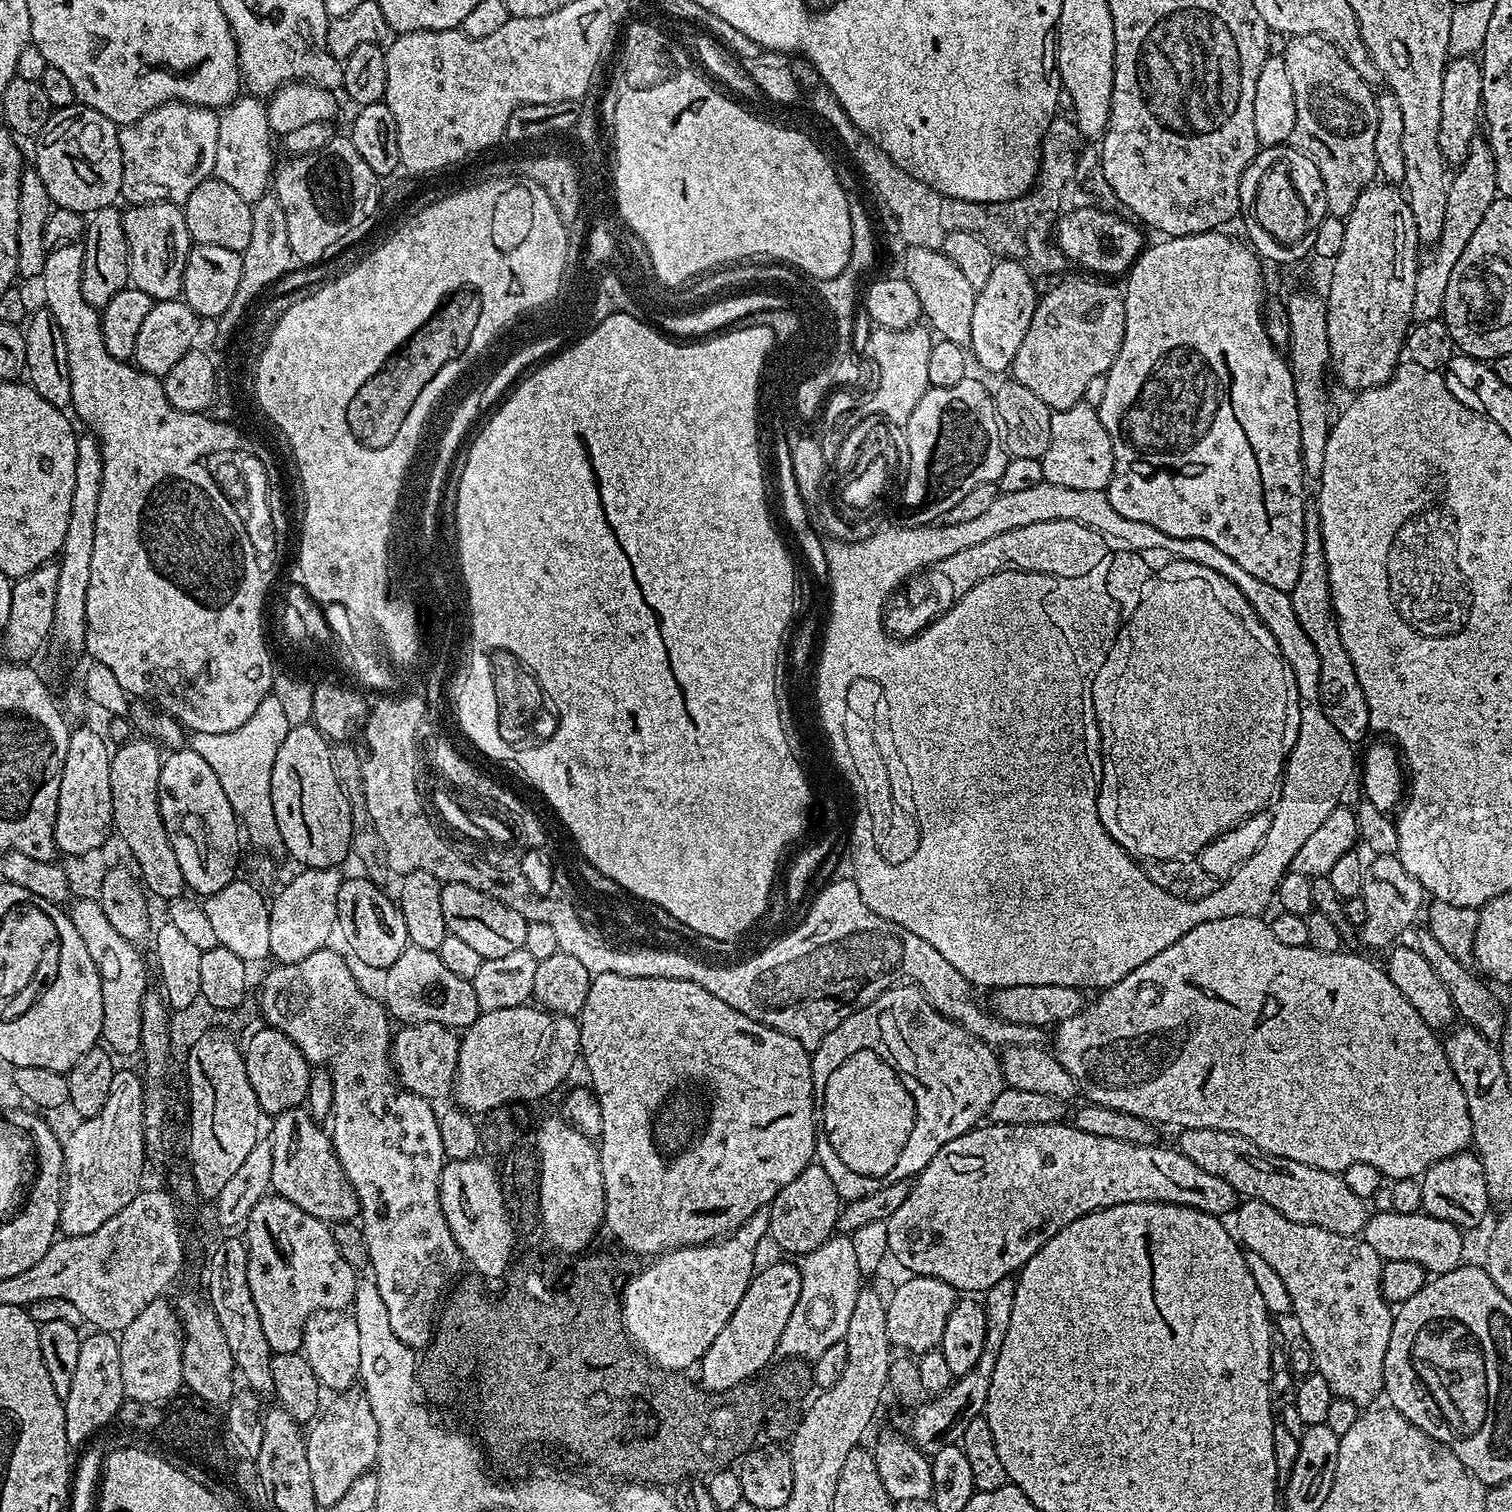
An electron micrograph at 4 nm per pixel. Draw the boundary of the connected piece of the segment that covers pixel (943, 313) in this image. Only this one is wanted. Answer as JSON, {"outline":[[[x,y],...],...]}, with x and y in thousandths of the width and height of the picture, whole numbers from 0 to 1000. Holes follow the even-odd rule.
{"outline":[[[603,163],[598,169],[597,185],[604,189],[610,211],[614,218],[620,220],[621,224],[628,225],[632,228],[642,228],[642,213],[644,211],[644,200],[646,190],[642,189],[642,186],[636,182],[636,179],[626,171],[624,165],[618,163]],[[622,219],[622,220],[620,220]]]}

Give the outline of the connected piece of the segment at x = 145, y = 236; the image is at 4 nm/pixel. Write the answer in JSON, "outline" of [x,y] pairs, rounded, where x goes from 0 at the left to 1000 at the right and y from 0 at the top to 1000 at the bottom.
{"outline":[[[116,134],[91,135],[81,141],[85,161],[85,181],[87,190],[101,196],[101,199],[115,198],[122,192],[122,180],[128,158],[124,155],[121,137]]]}

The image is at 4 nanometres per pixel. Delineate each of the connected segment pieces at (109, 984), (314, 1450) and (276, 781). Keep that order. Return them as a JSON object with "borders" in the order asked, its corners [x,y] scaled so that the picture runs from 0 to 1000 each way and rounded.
{"borders":[[[[65,595],[52,596],[48,601],[46,601],[46,605],[49,610],[49,615],[52,615],[54,623],[57,623],[57,628],[60,630],[60,634],[62,634],[62,639],[67,649],[68,690],[77,699],[87,698],[89,699],[93,694],[94,660],[97,655],[95,635],[90,630],[91,626],[87,622],[81,620],[81,618],[75,615],[70,604],[67,604]]],[[[226,920],[220,929],[203,945],[201,953],[208,991],[211,997],[218,999],[239,974],[249,968],[251,962],[250,940],[246,935],[246,927],[240,920]]],[[[206,478],[194,478],[187,493],[184,493],[184,499],[181,499],[181,509],[179,512],[181,541],[184,541],[188,563],[201,574],[222,574],[231,566],[233,536],[230,526],[221,515],[219,501],[217,487]]]]}

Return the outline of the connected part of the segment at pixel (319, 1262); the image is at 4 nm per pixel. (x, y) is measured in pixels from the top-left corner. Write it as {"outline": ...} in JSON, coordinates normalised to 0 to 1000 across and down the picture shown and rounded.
{"outline":[[[178,790],[173,792],[168,798],[168,800],[165,800],[163,812],[161,813],[160,817],[164,824],[164,845],[165,845],[165,856],[168,856],[168,862],[171,865],[171,870],[173,873],[173,880],[175,880],[176,886],[180,891],[181,895],[184,894],[197,894],[199,894],[200,888],[201,878],[203,876],[204,871],[209,867],[226,867],[229,866],[233,860],[235,858],[235,850],[237,849],[236,839],[233,839],[226,832],[226,829],[224,829],[224,824],[220,818],[220,812],[216,809],[210,806],[208,806],[205,803],[202,803],[202,800],[200,800],[197,798],[194,798],[194,795],[192,795],[189,792]]]}

